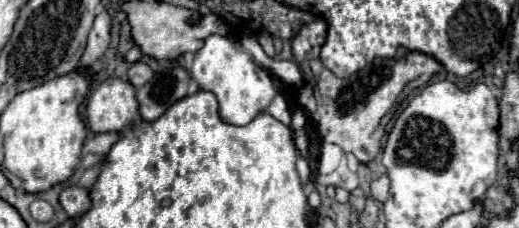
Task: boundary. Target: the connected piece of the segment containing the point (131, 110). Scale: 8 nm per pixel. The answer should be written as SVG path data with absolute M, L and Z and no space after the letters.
M107 78L87 98L87 124L93 132L117 132L139 118L139 102L131 82Z

